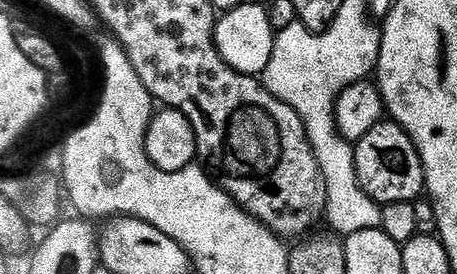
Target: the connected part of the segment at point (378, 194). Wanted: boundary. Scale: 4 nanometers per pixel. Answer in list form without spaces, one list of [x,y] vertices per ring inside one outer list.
[[[393,119],[379,121],[368,135],[364,135],[354,145],[354,166],[358,185],[379,206],[400,205],[417,202],[426,188],[426,172],[414,141]]]

